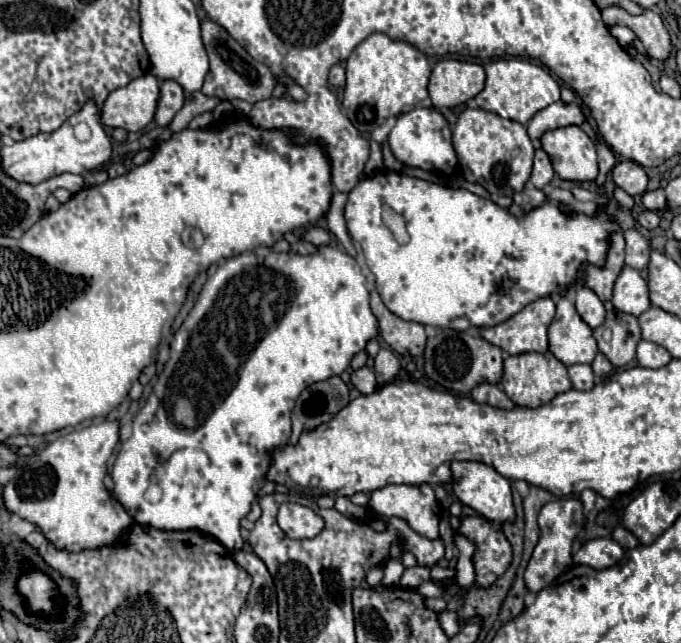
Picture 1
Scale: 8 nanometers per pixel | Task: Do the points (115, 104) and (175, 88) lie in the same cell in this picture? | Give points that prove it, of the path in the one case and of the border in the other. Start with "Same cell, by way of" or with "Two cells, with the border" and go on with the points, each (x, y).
Two cells, with the border (153, 120), (156, 112), (156, 107), (158, 104), (158, 99), (160, 98), (159, 80)

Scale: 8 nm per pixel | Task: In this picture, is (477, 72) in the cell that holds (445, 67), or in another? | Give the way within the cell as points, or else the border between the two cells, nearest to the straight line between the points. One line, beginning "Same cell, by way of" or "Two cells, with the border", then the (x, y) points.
Same cell, by way of (461, 83)

